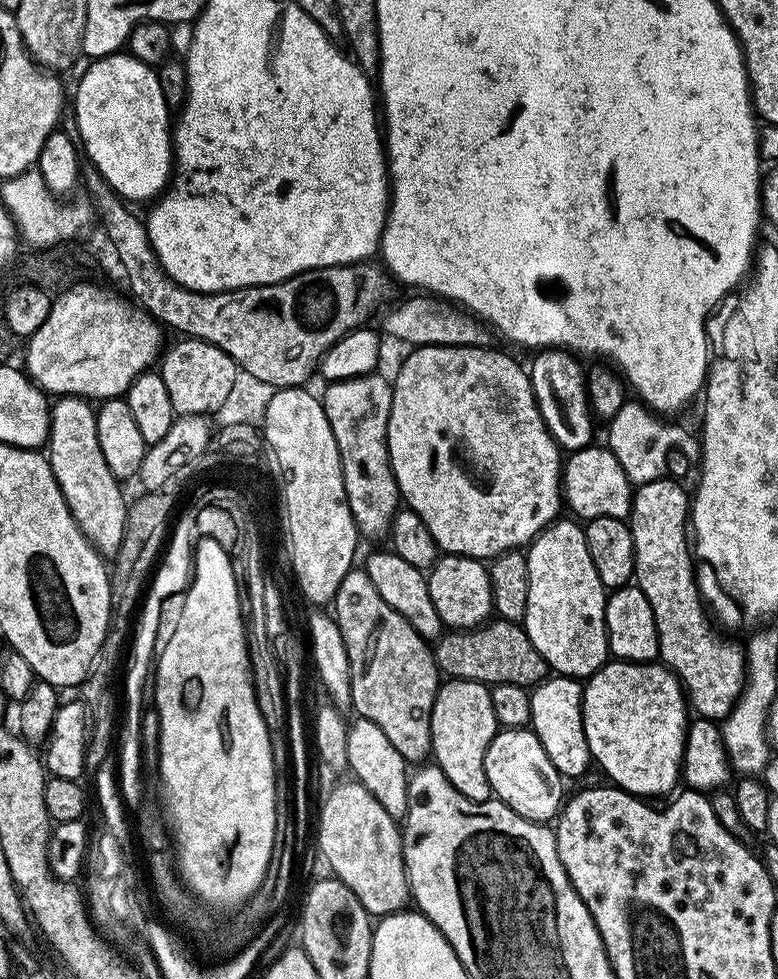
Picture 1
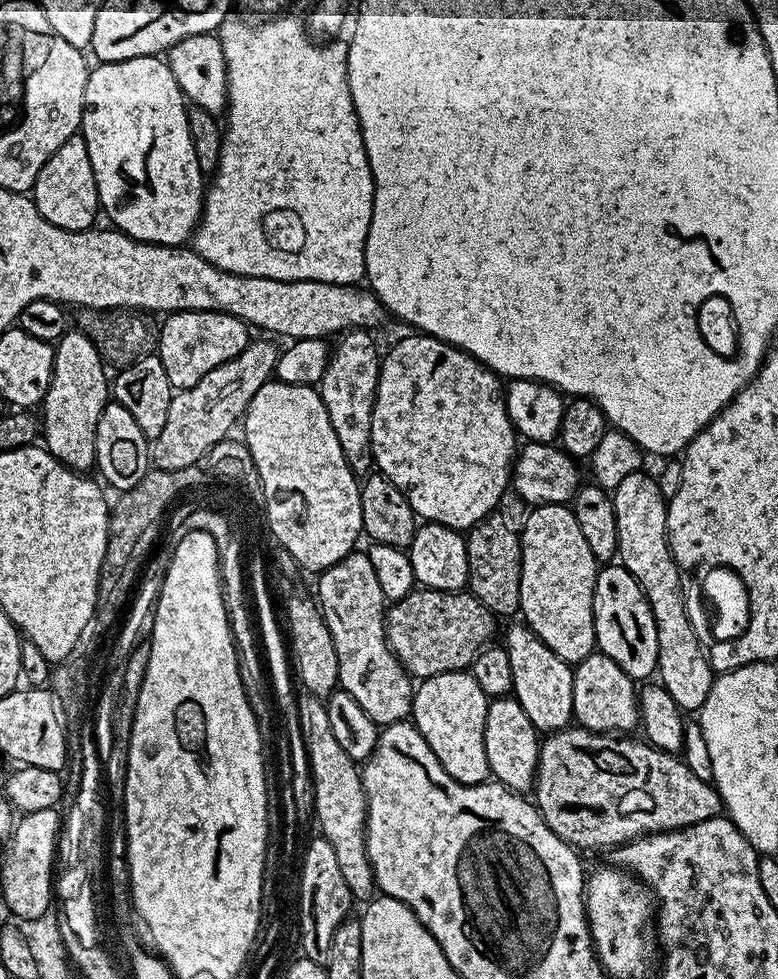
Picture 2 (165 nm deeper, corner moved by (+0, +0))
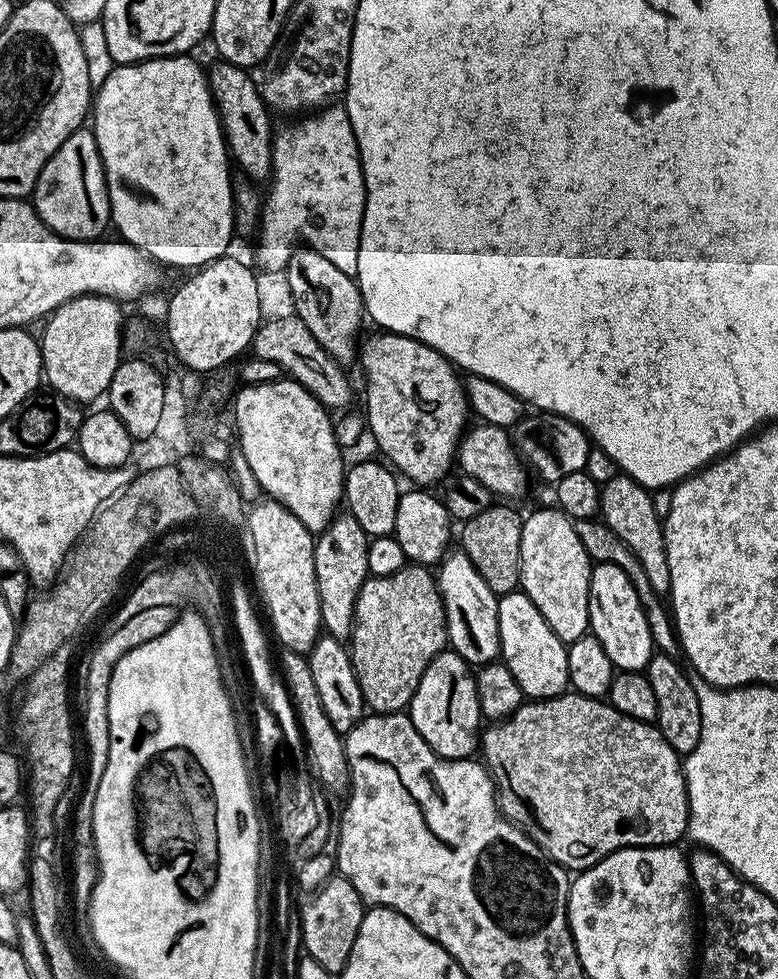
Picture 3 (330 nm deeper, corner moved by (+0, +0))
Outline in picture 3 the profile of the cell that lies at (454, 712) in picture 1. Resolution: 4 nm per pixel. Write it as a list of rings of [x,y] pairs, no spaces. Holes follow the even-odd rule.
[[[445,650],[426,666],[426,674],[414,690],[410,715],[418,734],[443,758],[443,760],[467,760],[478,748],[478,729],[482,724],[476,678],[470,665],[451,650]]]

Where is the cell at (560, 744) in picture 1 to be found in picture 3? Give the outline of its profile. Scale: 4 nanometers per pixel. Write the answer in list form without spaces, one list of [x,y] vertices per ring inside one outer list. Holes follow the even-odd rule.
[[[522,590],[507,592],[505,596],[499,597],[498,606],[498,634],[500,635],[500,656],[502,662],[509,668],[514,676],[514,681],[521,688],[523,695],[529,701],[549,700],[552,696],[561,695],[569,687],[568,682],[568,645],[564,644],[546,626],[546,618],[538,614],[538,606],[530,602],[530,598]]]

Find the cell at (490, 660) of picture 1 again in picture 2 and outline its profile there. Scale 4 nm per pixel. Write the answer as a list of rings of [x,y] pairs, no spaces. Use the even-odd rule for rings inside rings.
[[[417,586],[387,609],[388,644],[409,676],[417,681],[471,669],[476,653],[496,632],[497,617],[467,590],[443,592]]]

